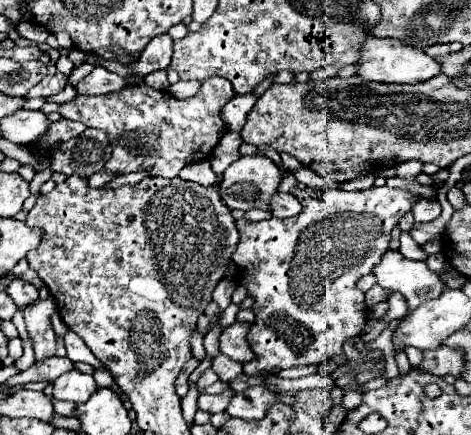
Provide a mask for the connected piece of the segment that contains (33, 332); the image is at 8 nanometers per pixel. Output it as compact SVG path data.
M48 297L44 301L34 301L32 305L28 305L24 309L24 319L26 319L30 339L34 343L36 361L54 357L54 353L56 353L56 349L54 349L56 335L50 325L50 317L56 312L56 303L52 297Z

